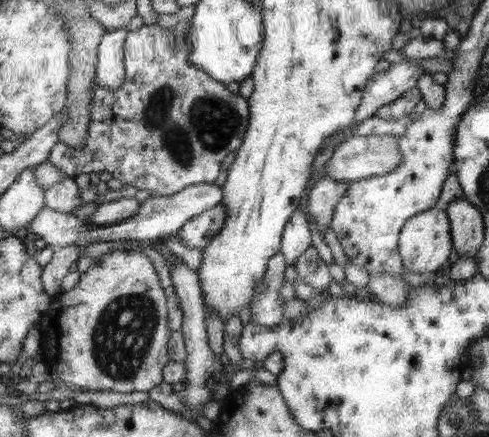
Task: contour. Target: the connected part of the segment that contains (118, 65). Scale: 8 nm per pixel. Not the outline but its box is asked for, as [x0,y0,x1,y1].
[96,29,128,90]

